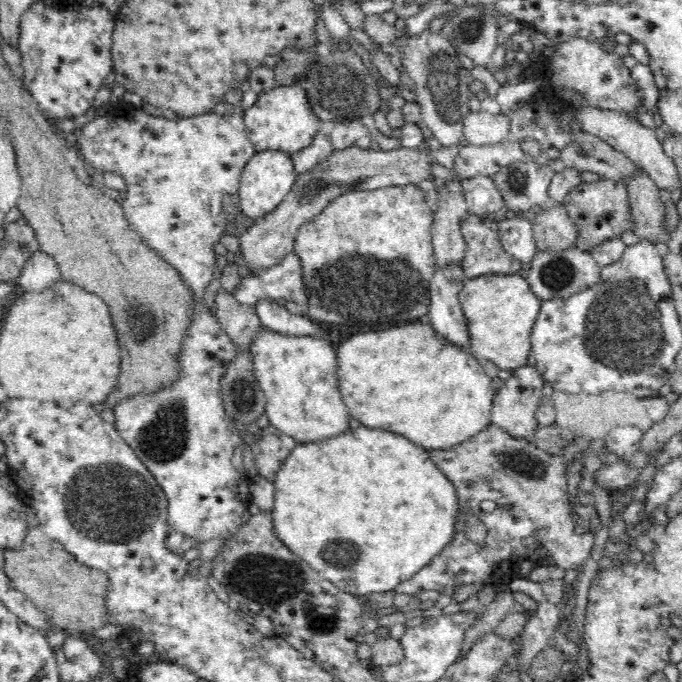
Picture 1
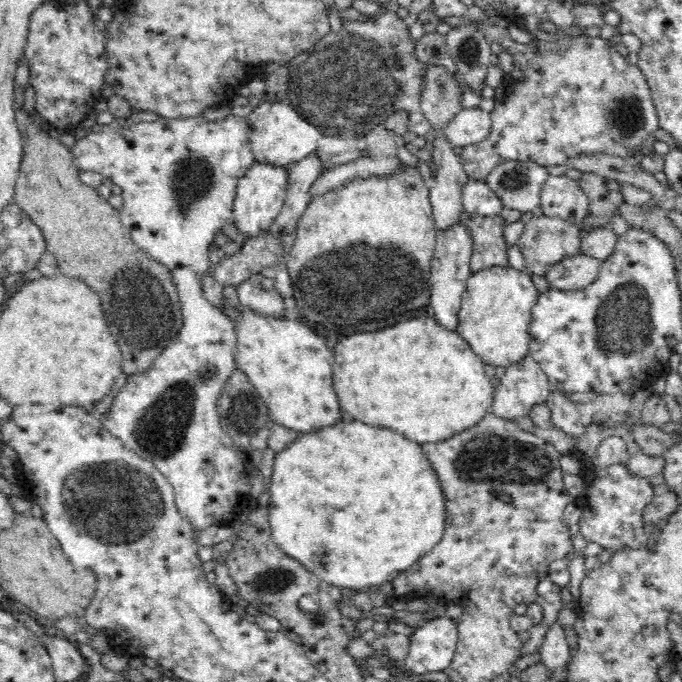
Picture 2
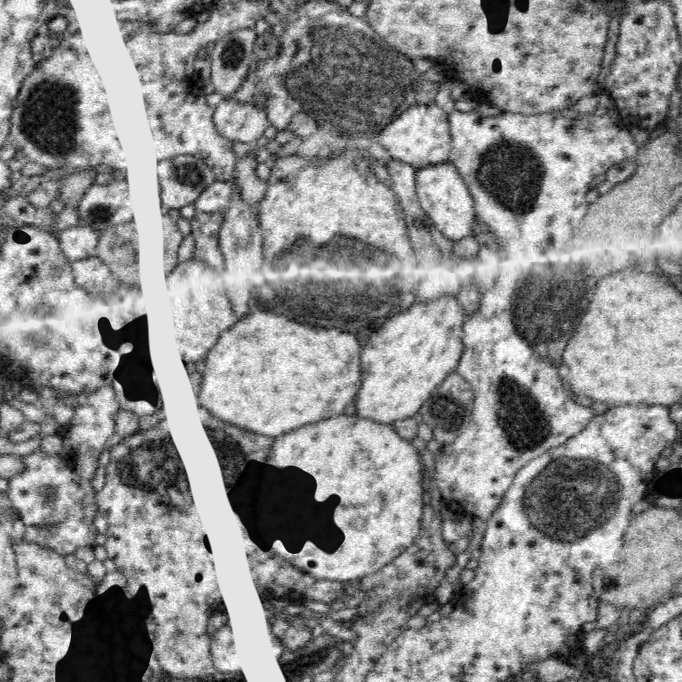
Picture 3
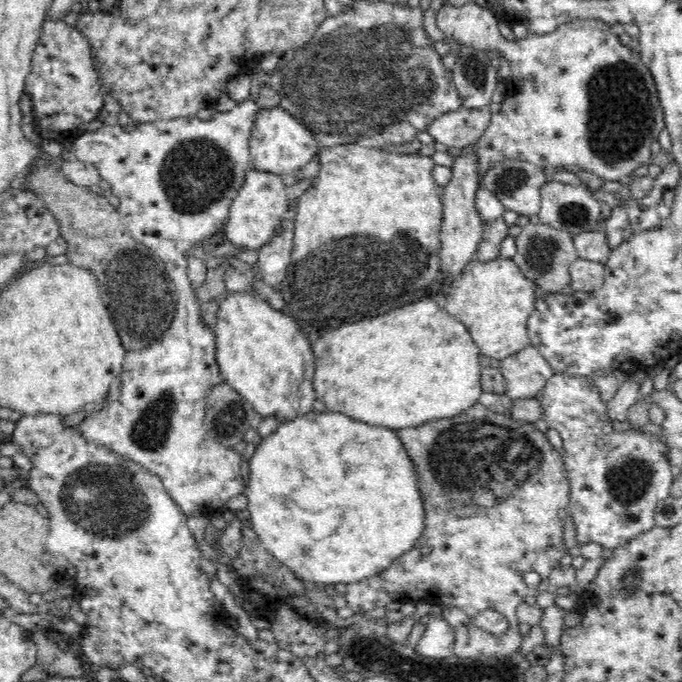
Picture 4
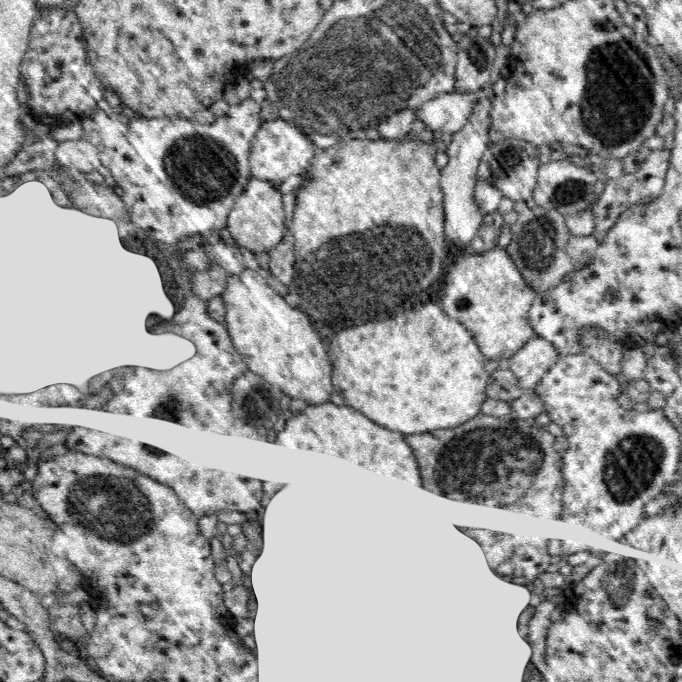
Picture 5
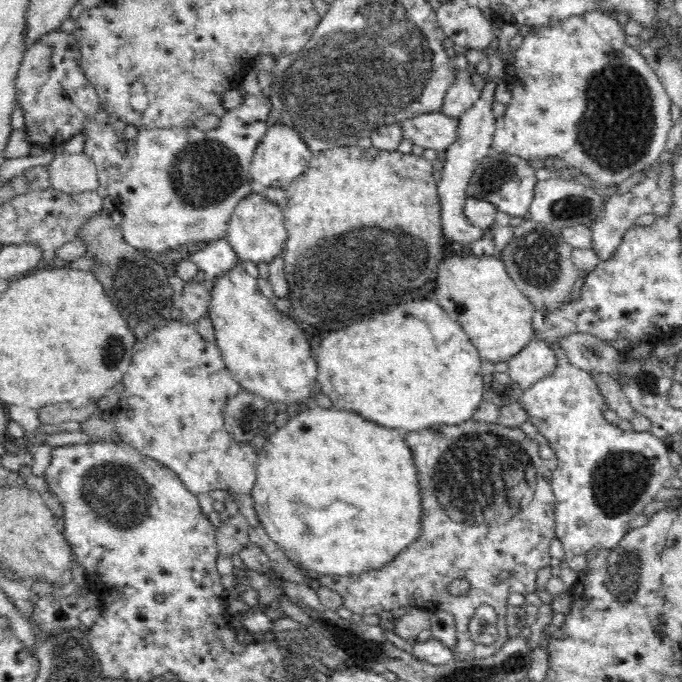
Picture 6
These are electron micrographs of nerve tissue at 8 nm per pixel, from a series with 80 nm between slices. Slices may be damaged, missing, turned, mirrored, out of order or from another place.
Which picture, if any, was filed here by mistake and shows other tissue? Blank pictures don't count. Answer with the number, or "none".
none

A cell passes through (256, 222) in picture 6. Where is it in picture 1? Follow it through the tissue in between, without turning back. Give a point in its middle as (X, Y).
(269, 177)

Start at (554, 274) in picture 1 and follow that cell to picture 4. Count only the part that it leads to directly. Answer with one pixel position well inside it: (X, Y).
(587, 275)

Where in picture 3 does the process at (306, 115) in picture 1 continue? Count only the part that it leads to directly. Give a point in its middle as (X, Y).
(419, 138)

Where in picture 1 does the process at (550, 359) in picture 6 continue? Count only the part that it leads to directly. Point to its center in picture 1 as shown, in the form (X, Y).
(514, 407)

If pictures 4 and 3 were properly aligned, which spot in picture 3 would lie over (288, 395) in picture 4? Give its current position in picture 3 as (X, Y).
(385, 393)

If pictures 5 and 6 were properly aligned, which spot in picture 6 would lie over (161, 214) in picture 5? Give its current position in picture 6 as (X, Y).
(157, 229)

